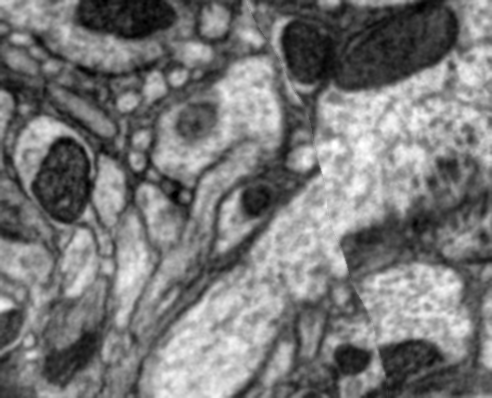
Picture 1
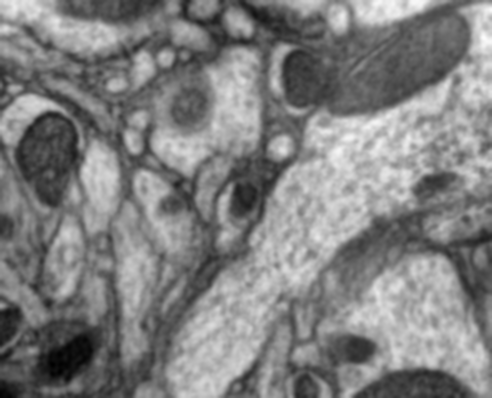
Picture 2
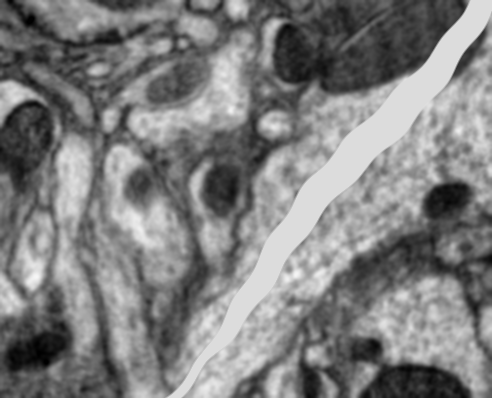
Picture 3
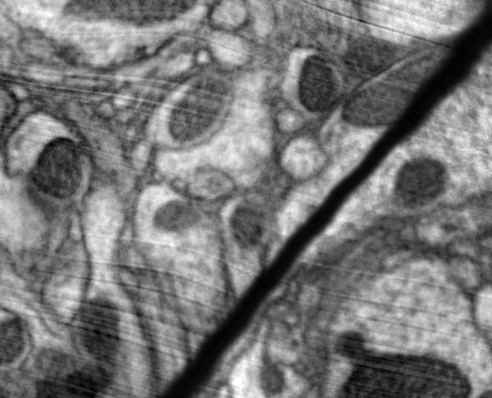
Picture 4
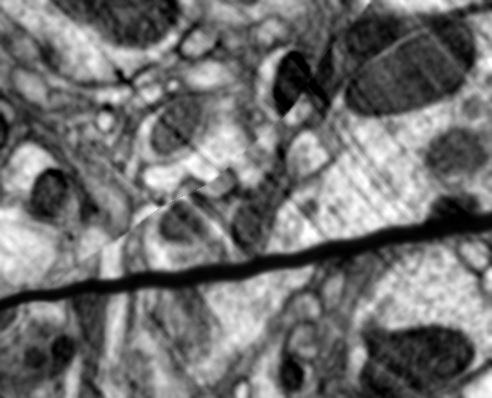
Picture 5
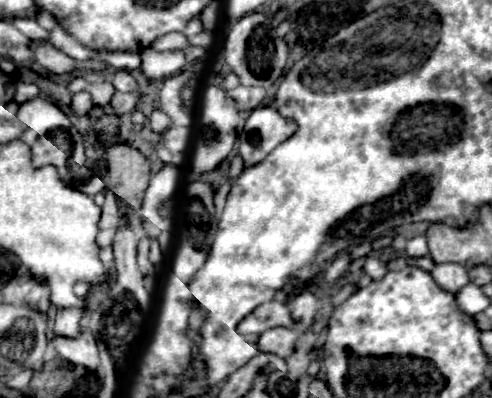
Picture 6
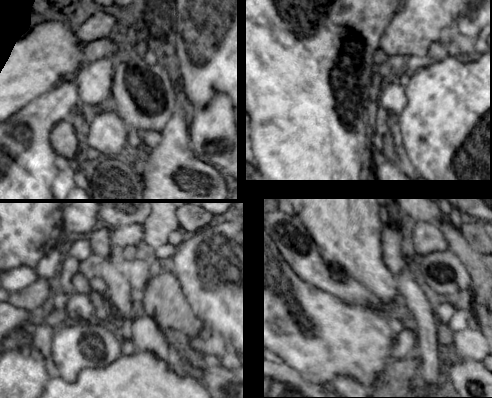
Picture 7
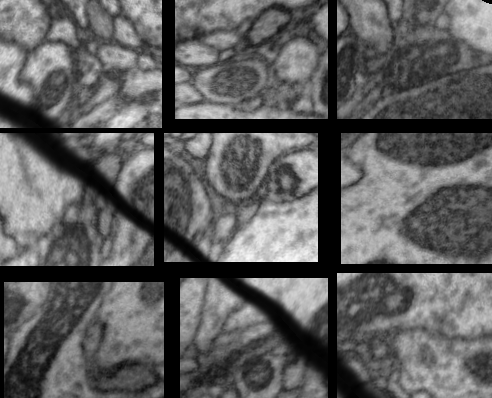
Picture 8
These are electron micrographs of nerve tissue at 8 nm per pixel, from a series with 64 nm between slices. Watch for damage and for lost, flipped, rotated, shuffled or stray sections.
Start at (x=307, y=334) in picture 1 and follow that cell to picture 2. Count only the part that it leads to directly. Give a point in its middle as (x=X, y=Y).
(x=305, y=315)

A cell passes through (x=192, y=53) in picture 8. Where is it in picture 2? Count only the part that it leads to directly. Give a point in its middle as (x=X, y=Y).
(x=166, y=57)

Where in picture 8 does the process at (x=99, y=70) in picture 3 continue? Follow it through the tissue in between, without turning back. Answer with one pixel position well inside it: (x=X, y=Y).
(x=146, y=63)

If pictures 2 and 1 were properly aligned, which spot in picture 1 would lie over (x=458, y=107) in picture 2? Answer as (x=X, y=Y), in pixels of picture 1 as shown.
(x=457, y=86)

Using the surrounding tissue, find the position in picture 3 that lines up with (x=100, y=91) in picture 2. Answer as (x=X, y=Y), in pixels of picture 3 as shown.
(x=82, y=76)

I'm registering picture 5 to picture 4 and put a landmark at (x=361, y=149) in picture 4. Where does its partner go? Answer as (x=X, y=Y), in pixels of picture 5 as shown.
(x=360, y=145)

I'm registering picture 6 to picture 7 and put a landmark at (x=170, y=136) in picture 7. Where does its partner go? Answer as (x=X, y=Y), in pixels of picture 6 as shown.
(x=244, y=94)

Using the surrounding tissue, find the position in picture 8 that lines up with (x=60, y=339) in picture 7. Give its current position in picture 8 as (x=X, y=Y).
(x=63, y=51)

